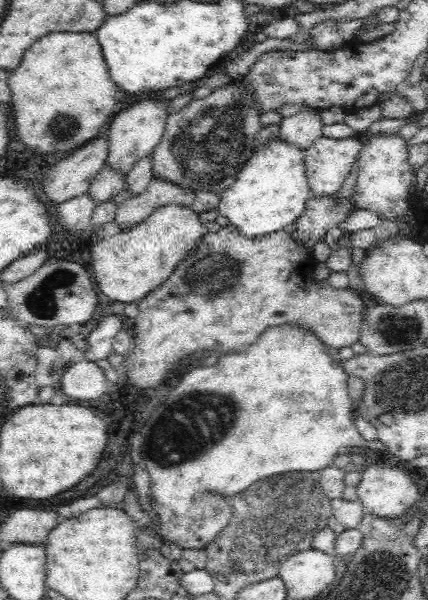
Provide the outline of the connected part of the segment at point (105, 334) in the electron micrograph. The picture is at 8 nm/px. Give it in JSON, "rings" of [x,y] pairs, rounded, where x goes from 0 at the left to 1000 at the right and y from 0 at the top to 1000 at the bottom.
{"rings":[[[266,520],[243,527],[203,563],[210,582],[196,597],[220,603],[252,597],[252,592],[266,585],[262,570],[271,557],[297,550],[297,537],[299,532],[290,525],[271,525]]]}

